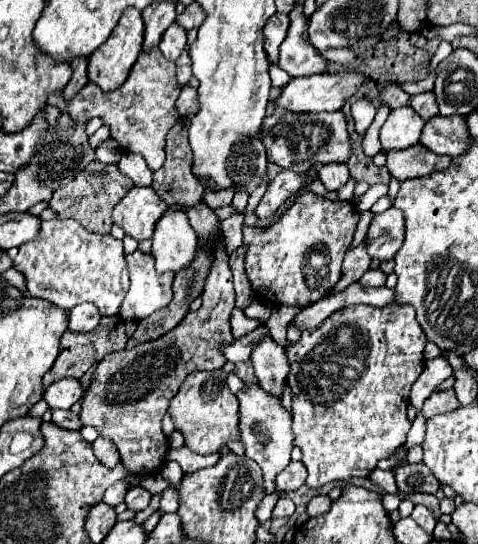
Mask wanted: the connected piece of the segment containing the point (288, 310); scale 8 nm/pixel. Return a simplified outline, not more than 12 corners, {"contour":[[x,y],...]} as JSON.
{"contour":[[274,307],[264,325],[286,343],[286,327],[304,307]]}

